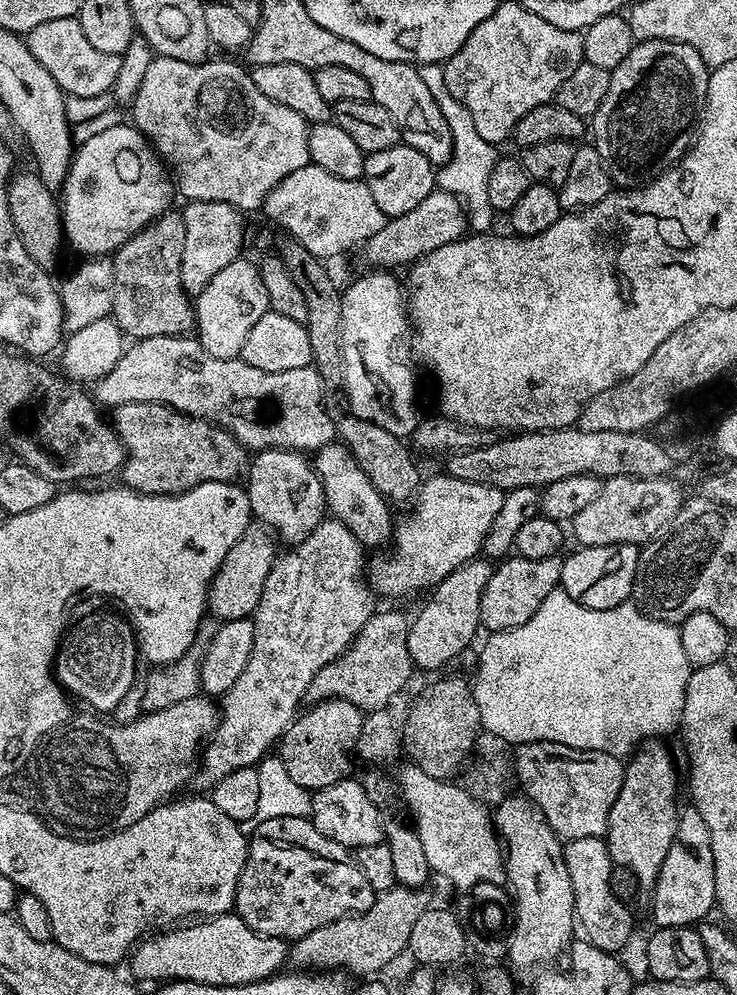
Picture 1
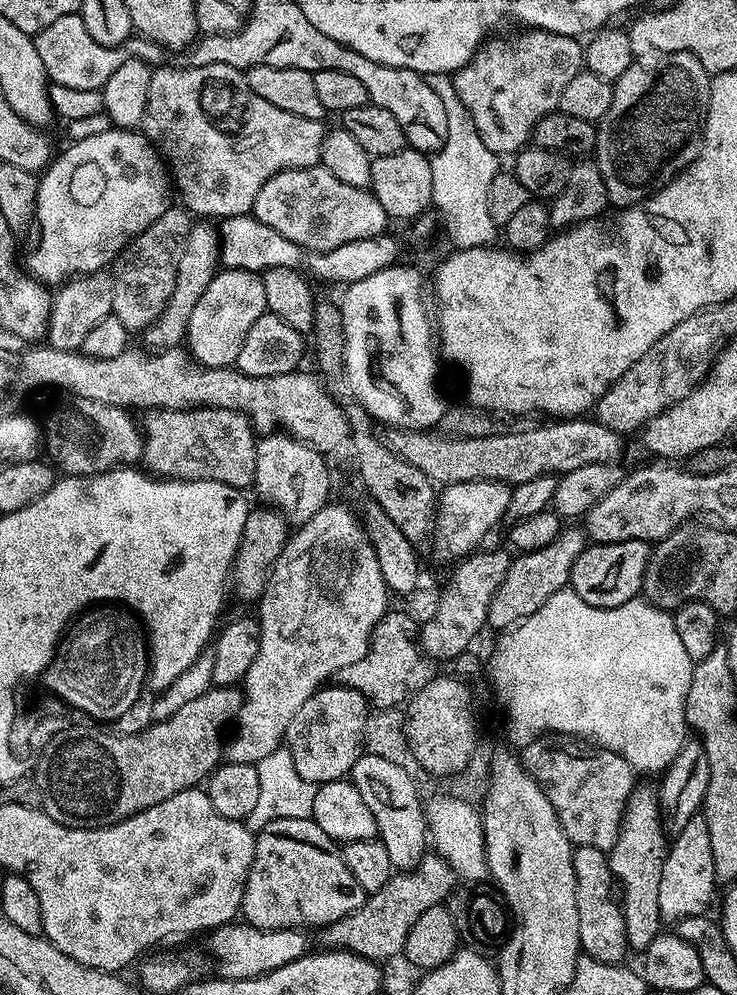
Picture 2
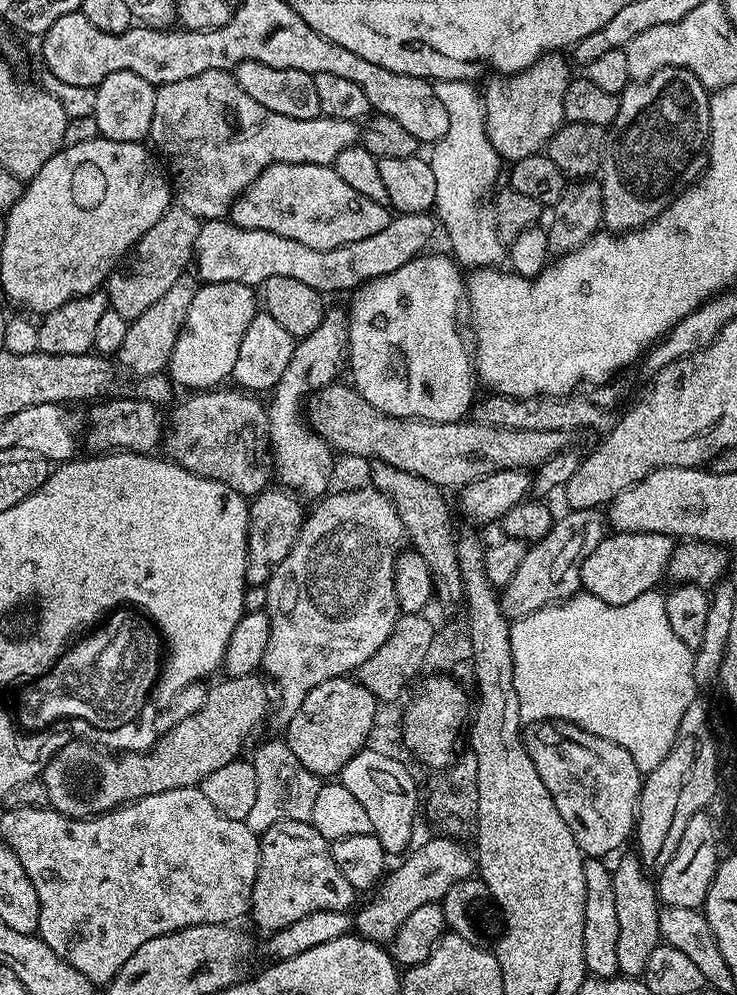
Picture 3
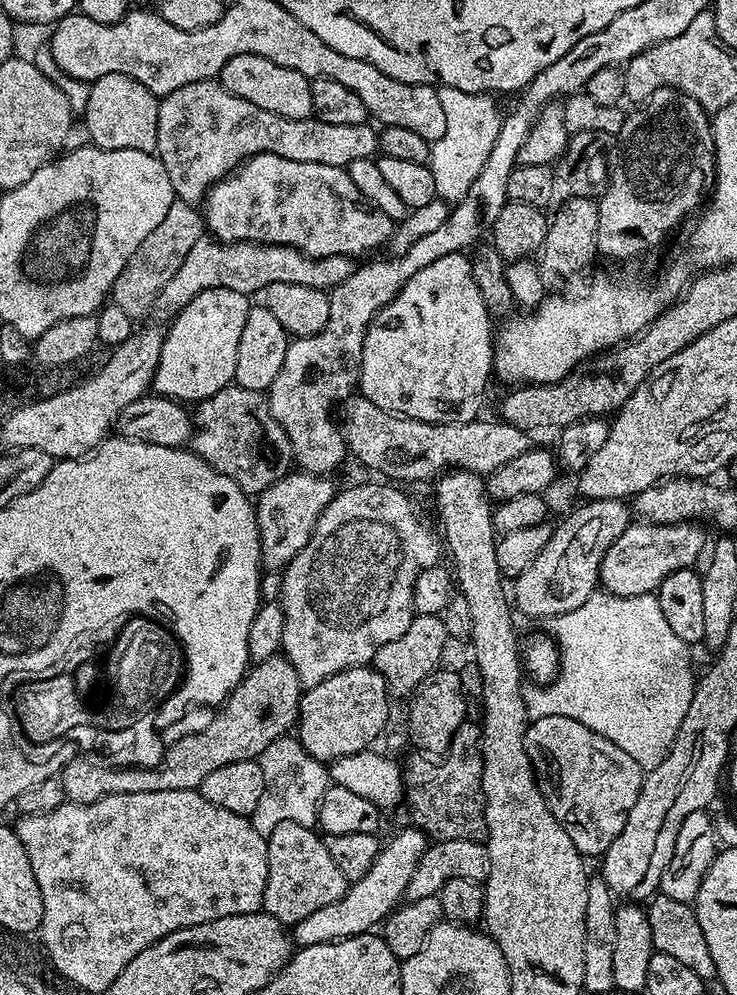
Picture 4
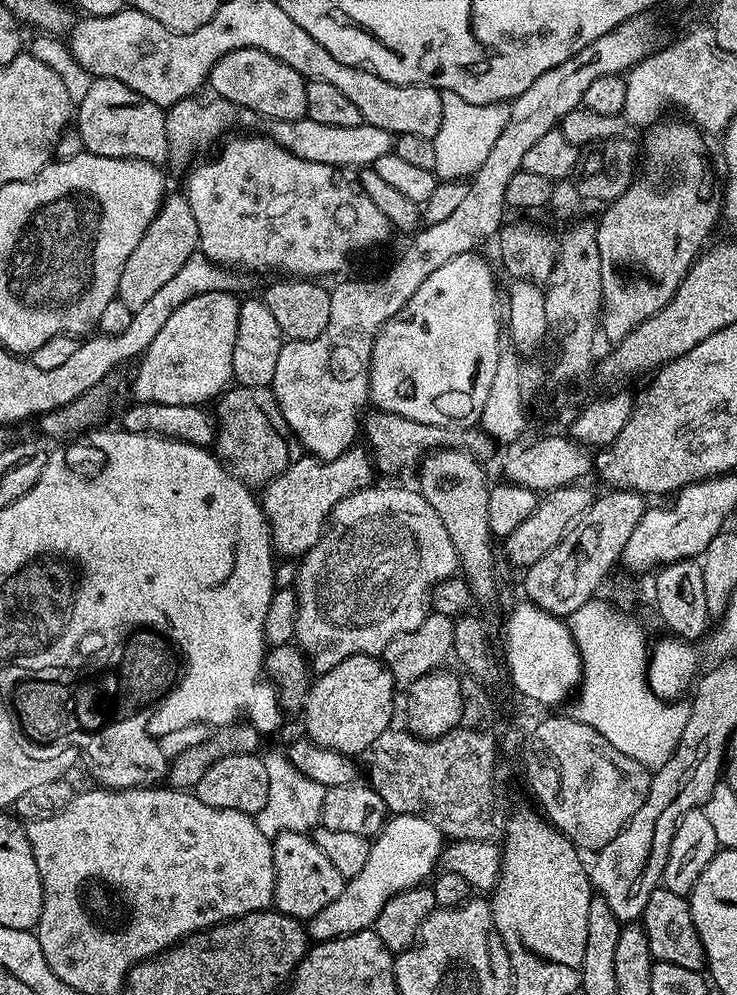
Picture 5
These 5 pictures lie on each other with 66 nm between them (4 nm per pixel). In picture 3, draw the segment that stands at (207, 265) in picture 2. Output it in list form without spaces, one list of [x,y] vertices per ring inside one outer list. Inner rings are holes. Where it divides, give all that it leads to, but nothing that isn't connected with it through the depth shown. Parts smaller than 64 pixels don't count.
[[[185,274],[150,306],[150,310],[142,310],[138,318],[134,318],[126,330],[126,338],[122,338],[122,346],[115,352],[114,360],[121,364],[132,378],[155,376],[163,373],[168,367],[168,359],[174,350],[174,342],[178,342],[180,328],[186,322],[186,314],[190,310],[190,302],[194,302],[194,294],[198,287],[195,275]]]

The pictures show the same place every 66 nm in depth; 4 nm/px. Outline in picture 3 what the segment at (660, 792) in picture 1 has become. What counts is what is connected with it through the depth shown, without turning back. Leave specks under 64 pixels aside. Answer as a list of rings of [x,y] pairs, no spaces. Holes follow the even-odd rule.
[[[631,855],[622,857],[612,868],[614,907],[618,913],[618,973],[629,978],[640,978],[646,970],[650,954],[654,954],[662,942],[658,930],[662,901],[657,885],[648,881],[649,873],[641,864],[639,855]]]

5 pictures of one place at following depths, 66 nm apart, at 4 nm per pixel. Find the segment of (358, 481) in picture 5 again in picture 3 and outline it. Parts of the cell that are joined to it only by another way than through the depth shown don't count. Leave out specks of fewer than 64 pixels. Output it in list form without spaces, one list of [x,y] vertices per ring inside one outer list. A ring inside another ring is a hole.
[[[269,486],[251,501],[248,510],[248,584],[267,585],[268,579],[272,576],[272,571],[278,566],[278,562],[282,562],[282,558],[286,558],[286,554],[290,554],[290,550],[294,546],[294,542],[298,542],[298,534],[304,525],[306,508],[303,508],[301,497],[295,492],[283,486]]]

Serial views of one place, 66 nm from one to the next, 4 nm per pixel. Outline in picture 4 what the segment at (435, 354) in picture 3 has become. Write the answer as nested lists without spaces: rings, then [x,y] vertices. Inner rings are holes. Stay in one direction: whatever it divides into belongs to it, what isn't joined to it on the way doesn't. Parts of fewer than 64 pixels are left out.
[[[451,252],[438,258],[438,262],[430,262],[430,266],[422,266],[422,270],[418,270],[418,274],[410,277],[401,286],[400,293],[386,307],[380,309],[368,324],[362,342],[358,377],[359,395],[374,402],[374,406],[382,406],[382,410],[394,412],[397,416],[409,416],[411,420],[421,420],[431,424],[465,424],[477,419],[481,415],[480,403],[484,400],[484,391],[488,388],[488,375],[491,377],[494,372],[494,324],[488,321],[488,316],[490,317],[490,309],[484,303],[478,282],[472,276],[471,259],[464,252]]]

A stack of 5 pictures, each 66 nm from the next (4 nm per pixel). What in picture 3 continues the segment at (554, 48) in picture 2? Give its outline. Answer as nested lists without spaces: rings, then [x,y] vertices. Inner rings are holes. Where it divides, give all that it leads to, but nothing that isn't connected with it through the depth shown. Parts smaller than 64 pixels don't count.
[[[547,52],[545,56],[538,57],[526,71],[493,75],[493,80],[482,88],[486,134],[501,161],[515,162],[543,153],[548,147],[548,139],[565,124],[564,95],[574,73],[568,69],[569,61],[564,61],[562,57],[560,52]]]

